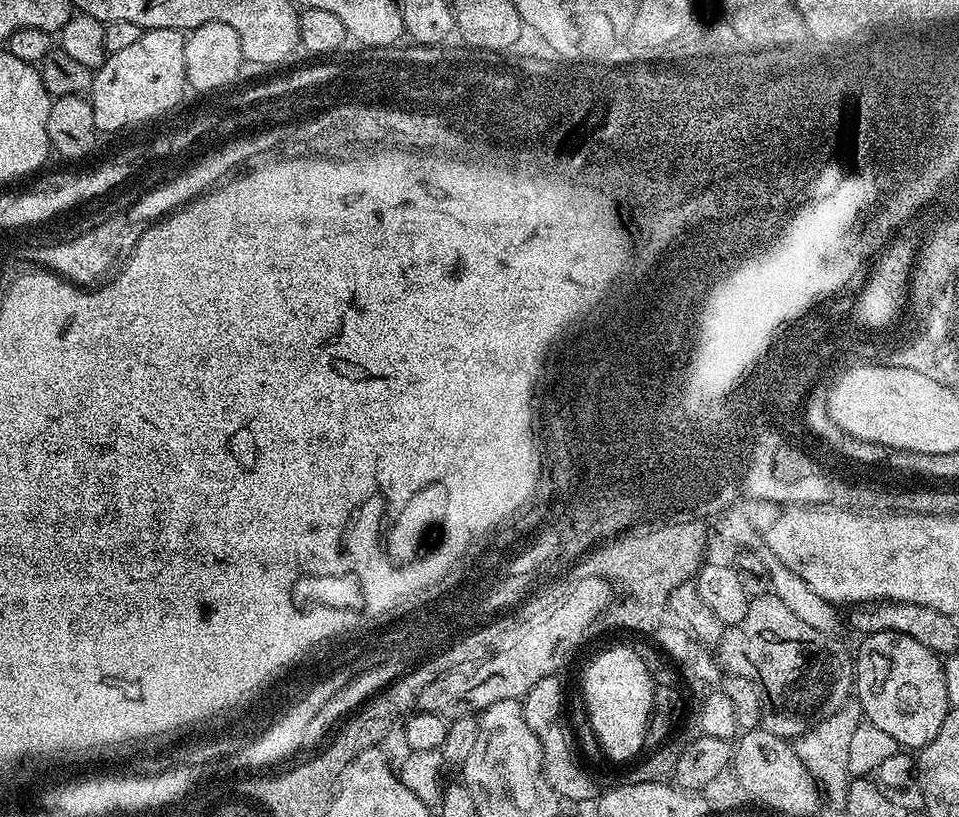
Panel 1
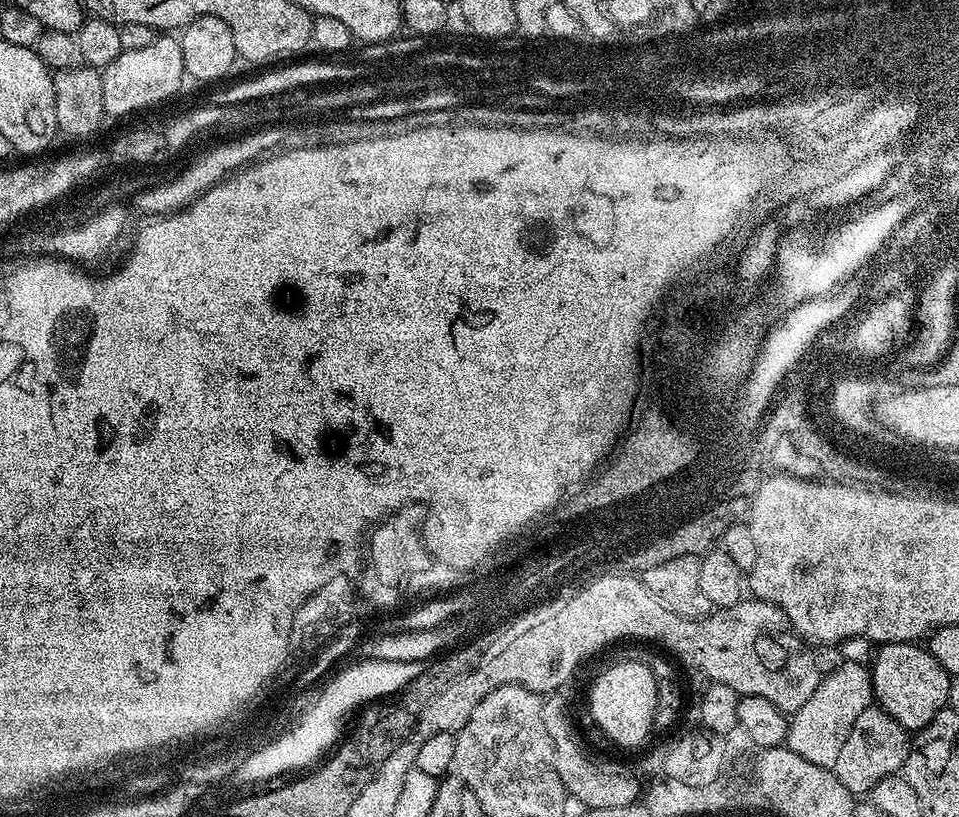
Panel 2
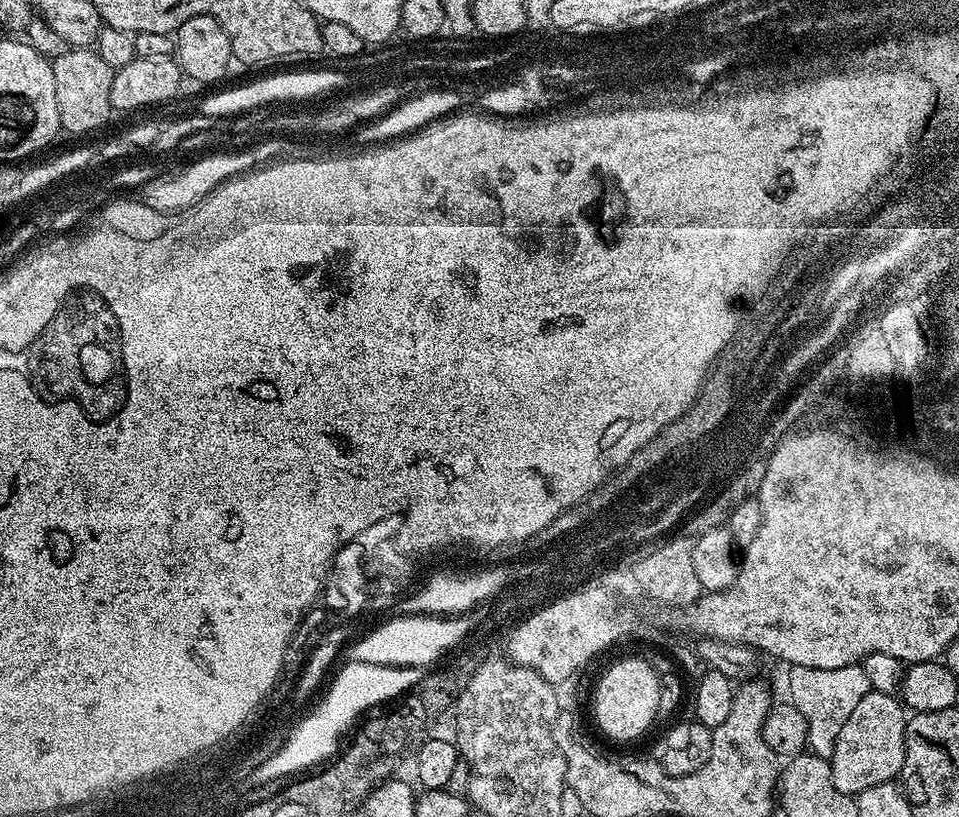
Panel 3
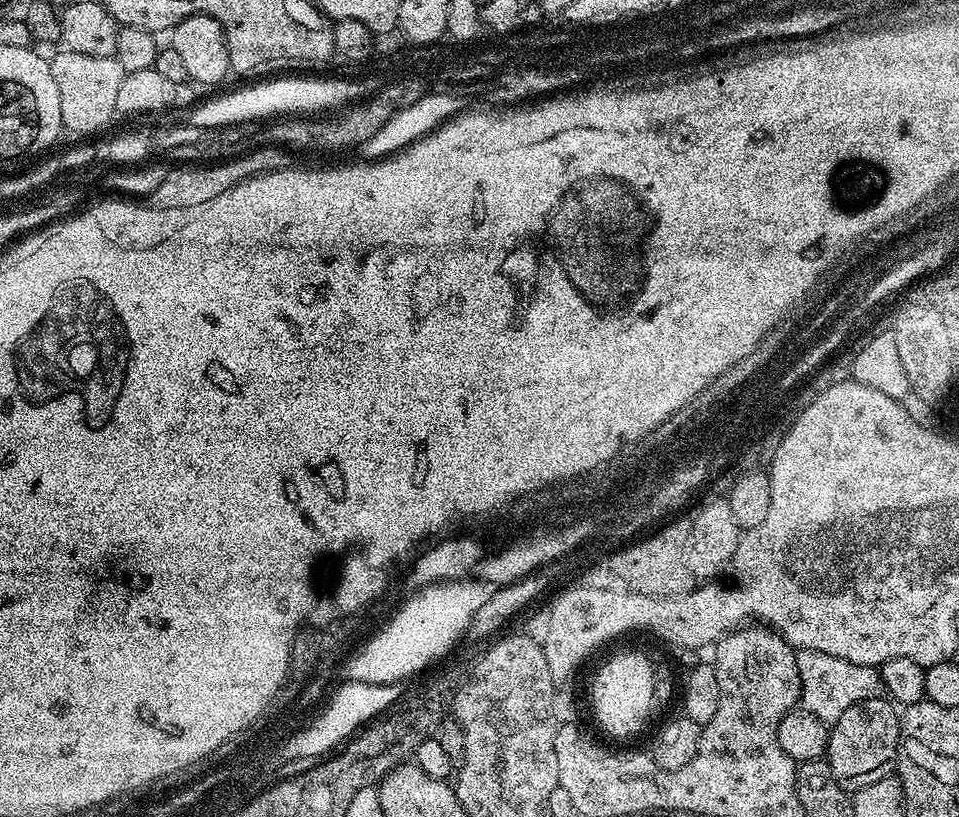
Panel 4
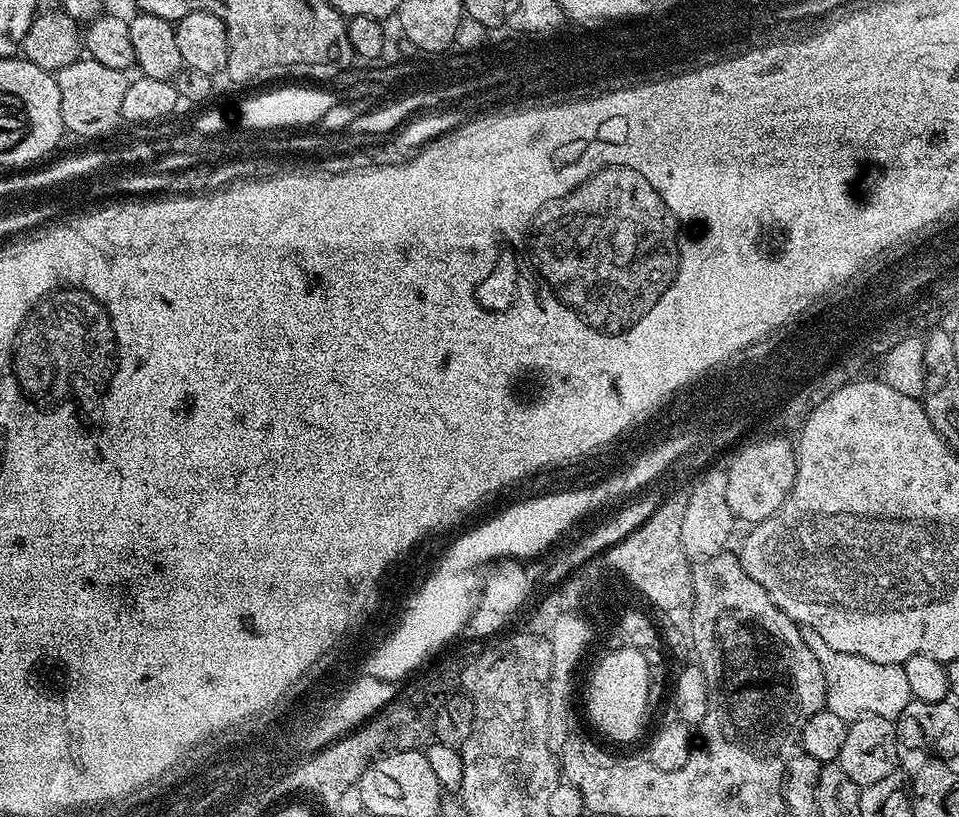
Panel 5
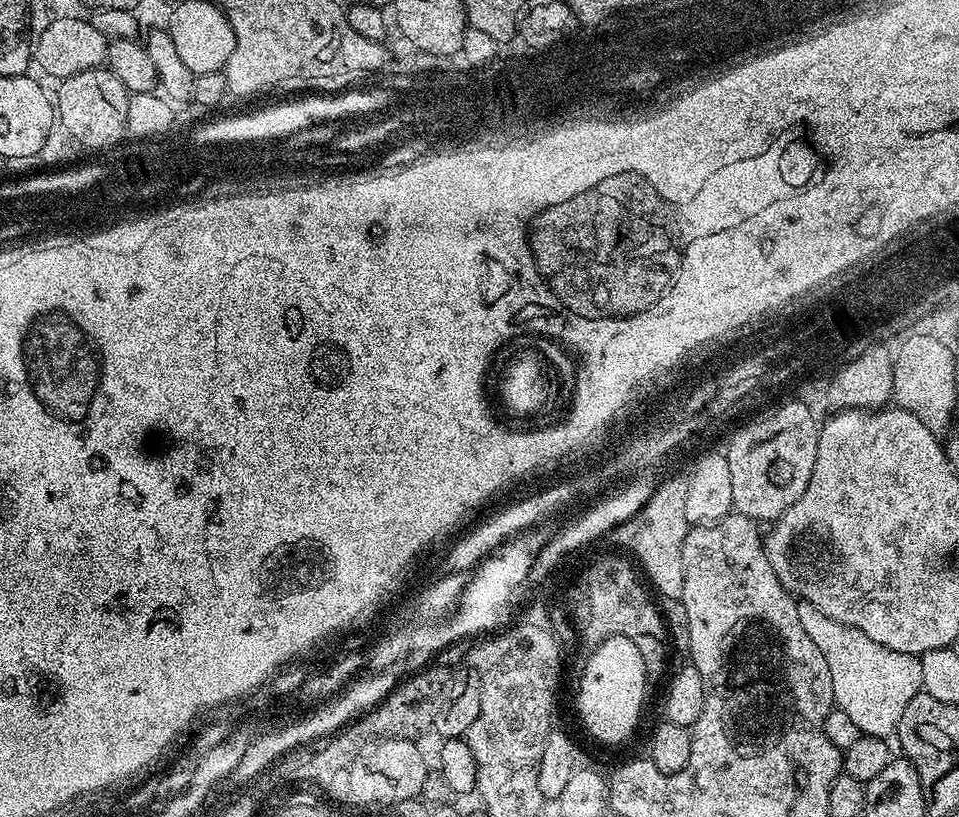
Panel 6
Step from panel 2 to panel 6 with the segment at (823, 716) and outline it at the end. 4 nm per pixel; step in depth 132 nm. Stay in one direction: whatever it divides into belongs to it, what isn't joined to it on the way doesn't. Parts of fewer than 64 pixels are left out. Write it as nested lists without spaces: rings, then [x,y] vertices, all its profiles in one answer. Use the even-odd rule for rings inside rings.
[[[798,603],[798,618],[802,618],[802,630],[810,634],[810,639],[826,658],[826,666],[830,668],[830,682],[834,686],[835,707],[842,709],[855,724],[860,733],[866,736],[877,736],[880,740],[895,737],[898,722],[902,722],[902,714],[910,698],[914,698],[923,689],[922,666],[920,656],[902,654],[898,650],[890,650],[874,638],[866,638],[862,630],[846,626],[818,610],[812,604]]]

